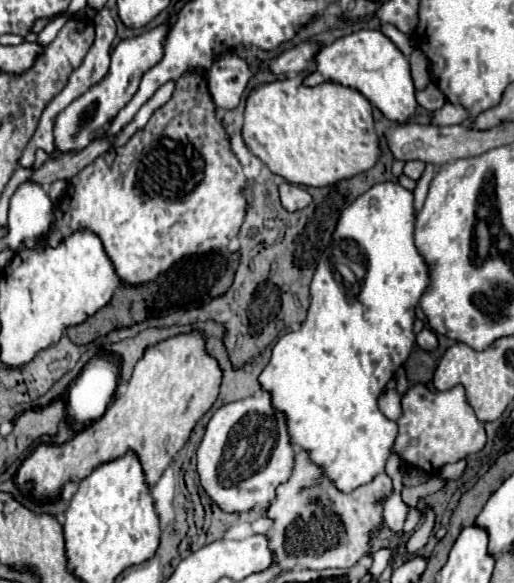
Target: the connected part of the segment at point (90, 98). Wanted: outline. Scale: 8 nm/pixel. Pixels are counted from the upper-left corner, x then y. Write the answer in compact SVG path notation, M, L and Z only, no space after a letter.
M161 23L139 37L123 39L113 49L111 69L107 79L103 79L103 83L93 85L91 91L87 91L87 95L75 99L75 103L71 103L55 119L55 149L59 149L61 153L75 153L87 147L93 139L99 139L103 135L103 131L109 127L111 119L119 113L119 109L125 107L131 101L131 97L137 93L143 73L155 67L163 59L167 35L169 35L169 23Z

